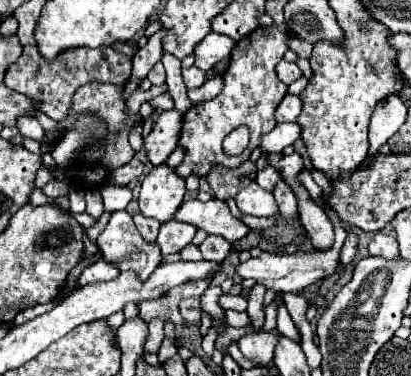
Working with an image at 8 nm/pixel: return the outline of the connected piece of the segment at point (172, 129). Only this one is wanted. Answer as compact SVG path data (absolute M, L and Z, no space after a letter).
M165 110L157 116L157 124L143 138L143 150L151 164L163 164L175 150L181 132L181 114L177 110Z

